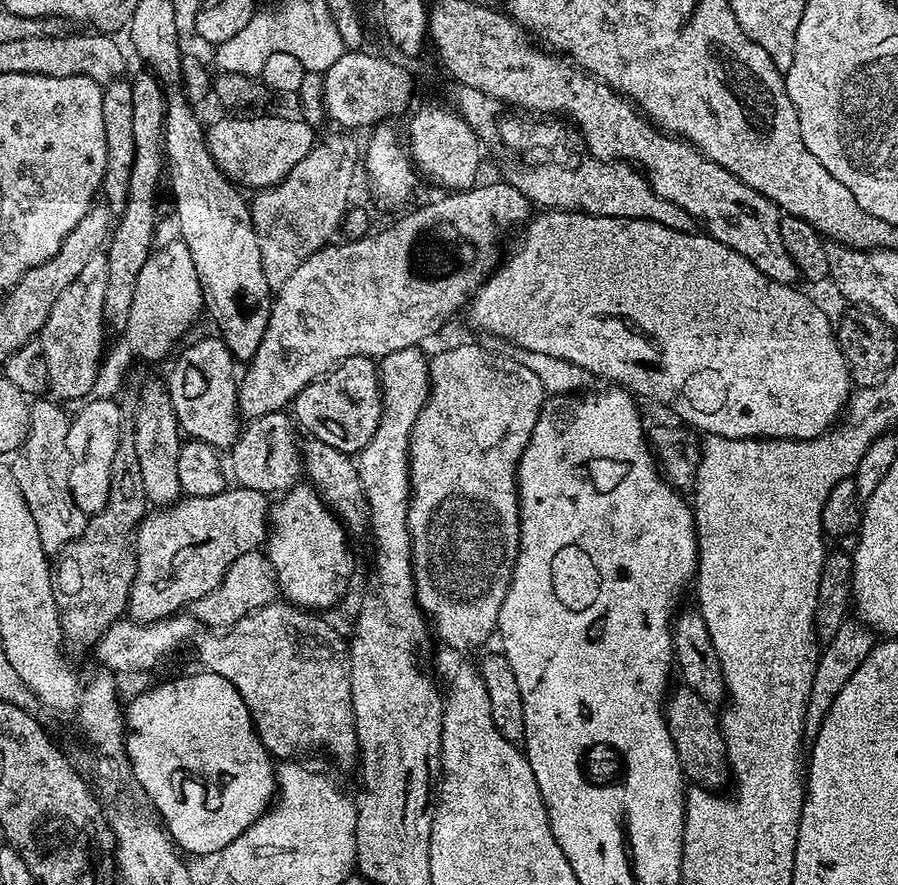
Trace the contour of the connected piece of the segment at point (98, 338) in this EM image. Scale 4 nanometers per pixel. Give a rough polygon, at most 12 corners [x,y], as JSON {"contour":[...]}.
{"contour":[[108,257],[62,290],[38,347],[57,401],[92,391],[104,344]]}

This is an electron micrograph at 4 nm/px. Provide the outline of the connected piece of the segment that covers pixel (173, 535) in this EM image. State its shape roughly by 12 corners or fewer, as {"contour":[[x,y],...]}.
{"contour":[[232,486],[149,511],[127,615],[153,624],[265,543],[269,497]]}

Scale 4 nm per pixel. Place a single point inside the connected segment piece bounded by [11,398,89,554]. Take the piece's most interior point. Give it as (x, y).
(43, 467)

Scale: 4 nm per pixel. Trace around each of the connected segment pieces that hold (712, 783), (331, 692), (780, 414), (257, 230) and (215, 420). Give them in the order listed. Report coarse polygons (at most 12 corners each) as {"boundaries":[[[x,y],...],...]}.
{"boundaries":[[[679,685],[664,719],[679,768],[695,787],[730,780],[719,717]],[[273,602],[196,644],[280,762],[358,752],[350,644]],[[544,210],[474,327],[731,440],[813,440],[833,321],[710,235]],[[321,139],[251,197],[262,270],[281,288],[341,231],[362,160]],[[212,336],[173,362],[185,437],[228,450],[242,431],[232,352]]]}

